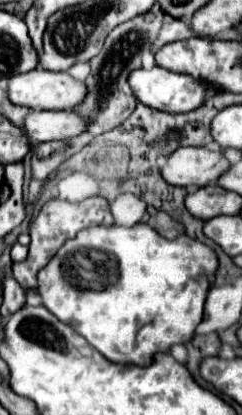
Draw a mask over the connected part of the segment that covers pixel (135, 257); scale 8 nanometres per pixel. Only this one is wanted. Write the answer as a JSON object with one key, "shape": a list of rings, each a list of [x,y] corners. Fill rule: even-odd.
{"shape":[[[145,223],[111,229],[91,227],[69,239],[51,259],[51,263],[39,271],[37,291],[43,297],[43,305],[59,321],[71,325],[109,361],[151,365],[155,353],[169,351],[171,345],[189,343],[193,339],[195,329],[203,319],[203,303],[217,267],[219,259],[215,251],[189,235],[167,239]],[[81,257],[87,261],[85,265],[79,265]]]}

